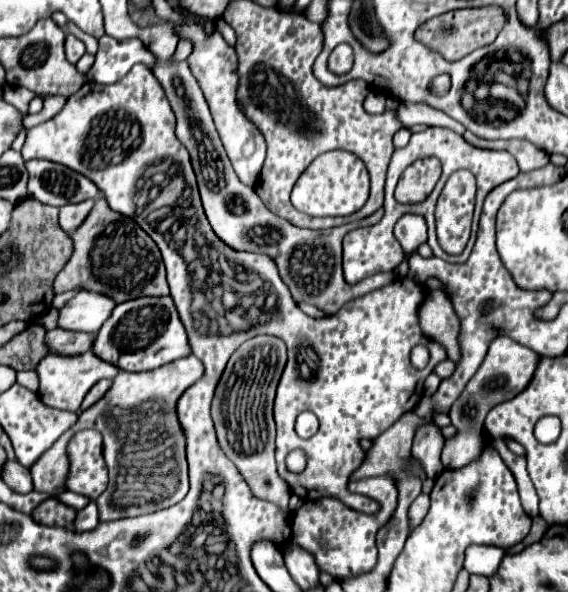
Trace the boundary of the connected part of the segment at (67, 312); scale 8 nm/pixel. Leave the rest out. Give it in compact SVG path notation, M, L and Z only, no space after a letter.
M78 292L66 306L60 308L58 328L70 332L90 332L96 334L104 320L114 310L114 302L96 292Z

